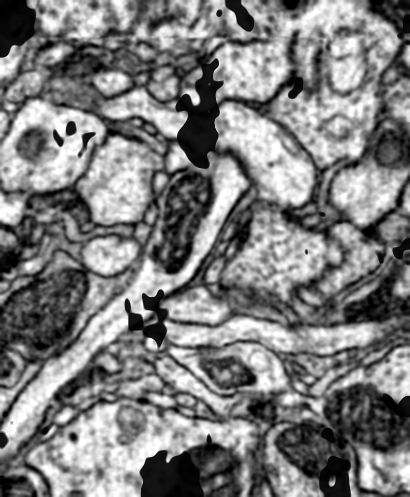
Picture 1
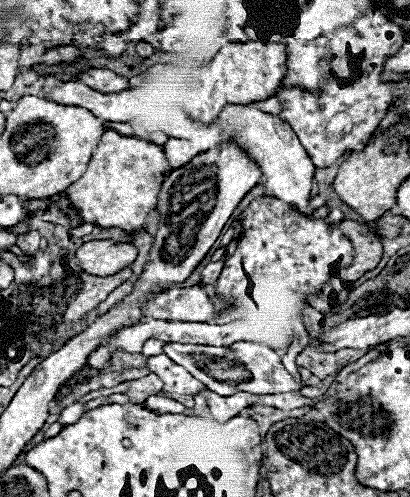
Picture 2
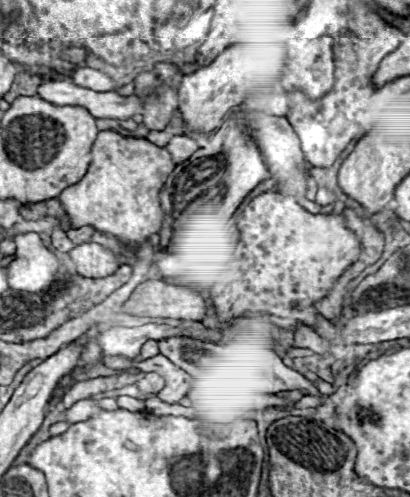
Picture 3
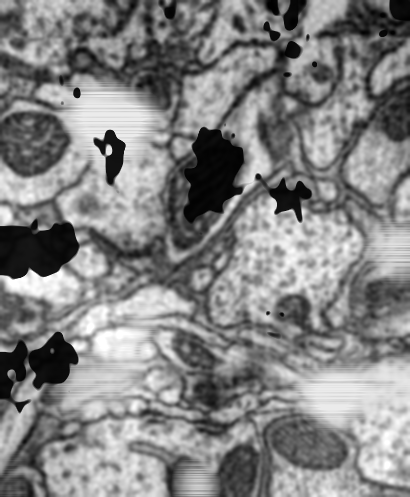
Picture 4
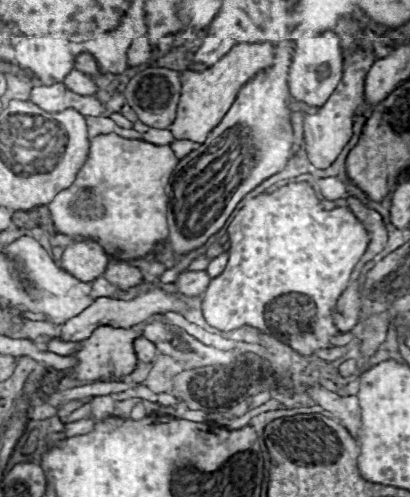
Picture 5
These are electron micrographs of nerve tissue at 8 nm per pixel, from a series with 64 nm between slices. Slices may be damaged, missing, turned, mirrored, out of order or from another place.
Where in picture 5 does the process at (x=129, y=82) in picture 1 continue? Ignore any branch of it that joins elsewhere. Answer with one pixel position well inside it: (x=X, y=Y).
(x=77, y=81)

